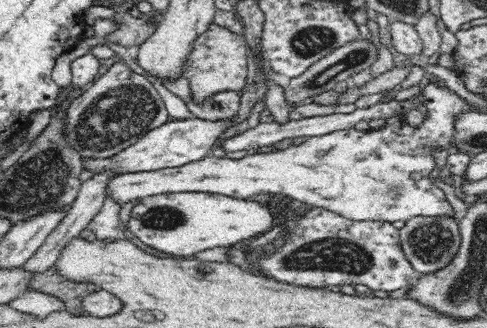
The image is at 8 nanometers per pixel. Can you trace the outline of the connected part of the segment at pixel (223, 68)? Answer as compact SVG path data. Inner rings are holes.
M210 23L208 30L194 39L191 51L183 64L181 77L189 82L192 100L202 104L206 98L220 92L238 92L246 86L246 39L218 24Z

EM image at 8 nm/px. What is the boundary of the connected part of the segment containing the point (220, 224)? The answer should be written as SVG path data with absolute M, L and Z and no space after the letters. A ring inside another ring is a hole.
M171 193L148 196L138 202L128 220L128 230L146 246L174 256L194 255L216 246L232 246L260 237L275 226L275 214L267 204L211 193Z

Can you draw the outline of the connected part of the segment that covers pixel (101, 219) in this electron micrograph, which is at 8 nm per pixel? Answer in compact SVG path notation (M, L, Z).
M106 196L101 212L92 220L92 223L86 229L94 232L97 240L125 240L125 226L123 226L122 220L119 217L121 207L122 205L118 205L118 203Z

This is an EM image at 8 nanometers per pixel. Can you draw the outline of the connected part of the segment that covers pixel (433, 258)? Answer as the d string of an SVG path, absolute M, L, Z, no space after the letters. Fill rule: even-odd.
M420 216L406 221L404 228L400 228L399 243L408 263L418 274L433 273L445 268L456 257L460 248L462 236L459 224L452 217Z

